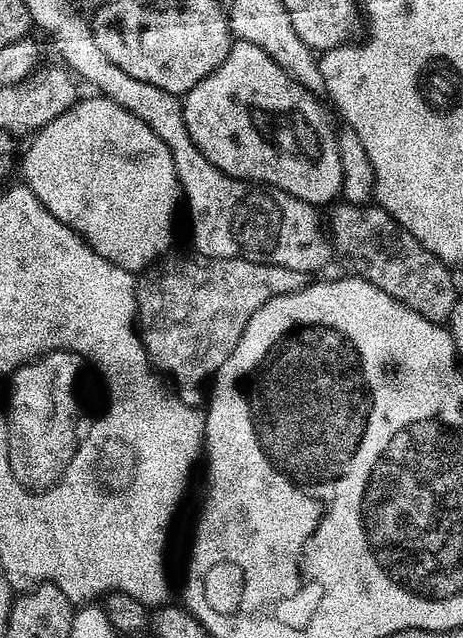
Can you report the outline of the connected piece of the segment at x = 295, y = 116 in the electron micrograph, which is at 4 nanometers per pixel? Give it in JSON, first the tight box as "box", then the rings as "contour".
{"box":[182,40,342,208],"contour":[[[238,40],[231,45],[226,59],[204,80],[200,80],[196,88],[184,95],[182,111],[184,124],[196,148],[220,172],[240,181],[280,189],[322,208],[325,202],[333,203],[341,195],[342,170],[336,127],[330,123],[331,111],[325,105],[322,107],[317,100],[292,75],[286,74],[264,48]]]}

